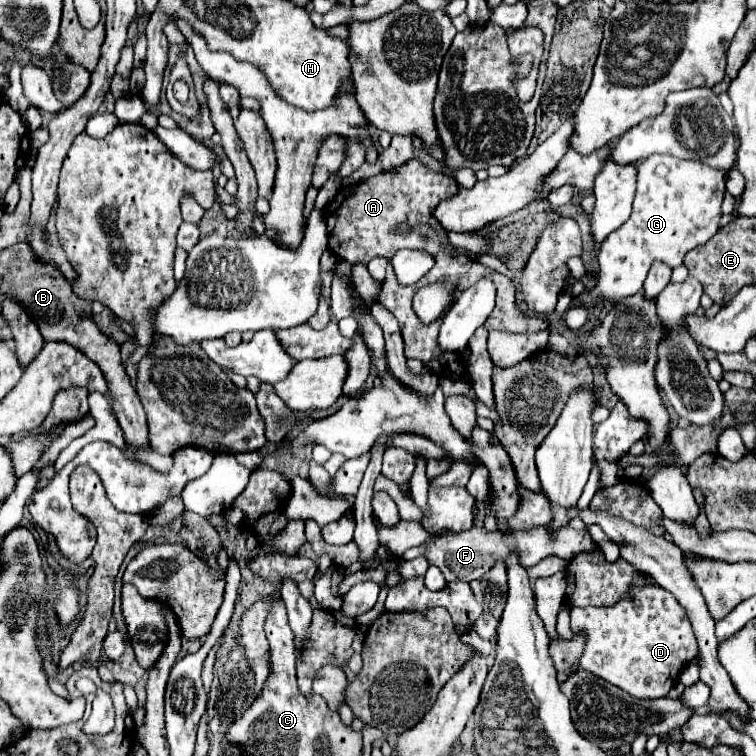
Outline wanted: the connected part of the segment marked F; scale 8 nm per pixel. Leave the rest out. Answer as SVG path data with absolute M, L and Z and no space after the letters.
M476 520L474 526L466 532L436 538L436 542L432 542L428 546L424 556L430 560L430 564L440 568L446 582L454 582L454 580L472 582L472 580L482 578L490 570L490 564L494 564L494 560L506 558L506 544L510 544L510 540L504 540L504 538L506 536L502 536L502 532L498 532L498 530L486 532L482 528L482 520Z

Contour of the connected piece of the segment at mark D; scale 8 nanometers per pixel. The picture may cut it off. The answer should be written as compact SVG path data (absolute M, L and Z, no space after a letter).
M638 580L638 582L634 584L632 598L624 598L624 600L620 600L618 604L614 604L614 606L610 606L610 608L590 608L590 606L578 608L578 606L572 606L572 608L570 608L570 618L572 618L572 630L574 630L574 628L584 630L586 636L588 636L588 640L586 640L586 652L584 652L584 656L582 656L582 660L580 660L580 668L592 672L592 674L598 676L598 678L604 678L604 680L610 682L610 684L616 684L616 686L622 688L624 692L630 692L632 696L638 696L638 698L662 698L662 696L666 696L668 690L678 682L682 670L684 670L684 668L696 658L696 654L698 654L698 646L696 646L696 640L694 640L694 632L692 632L692 626L690 626L690 622L688 622L688 616L686 616L684 608L674 600L674 596L670 596L670 592L666 592L666 590L660 588L658 584L646 584L646 582Z

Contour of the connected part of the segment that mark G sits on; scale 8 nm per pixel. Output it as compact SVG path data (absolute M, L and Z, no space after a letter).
M654 154L646 160L636 162L638 166L638 190L634 198L634 210L628 222L624 222L620 228L608 234L608 238L602 242L598 260L600 260L600 274L598 284L592 290L584 290L582 294L574 296L578 306L590 308L598 304L620 304L624 298L636 294L642 290L642 284L646 280L646 274L650 270L650 264L654 261L666 263L671 268L682 264L682 258L688 250L706 244L714 234L720 230L720 218L722 214L722 198L726 192L726 176L724 172L718 172L698 160L680 160L668 154Z

